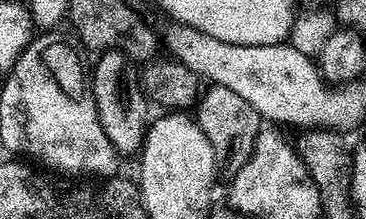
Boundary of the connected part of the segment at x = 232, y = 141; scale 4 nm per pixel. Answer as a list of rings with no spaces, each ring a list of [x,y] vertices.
[[[210,84],[208,88],[206,93],[204,90],[197,98],[195,120],[203,135],[207,135],[211,143],[217,173],[221,175],[226,173],[226,178],[232,179],[239,171],[239,167],[243,167],[243,163],[247,163],[247,159],[251,157],[255,139],[261,134],[263,128],[263,119],[257,114],[255,107],[251,107],[247,99],[235,95],[235,91],[214,84]]]

